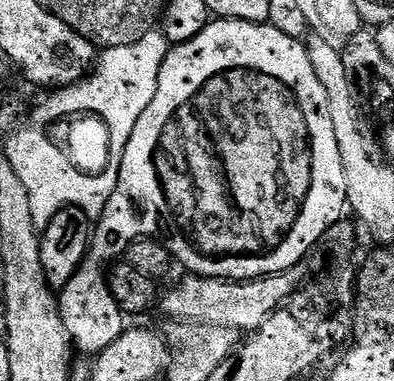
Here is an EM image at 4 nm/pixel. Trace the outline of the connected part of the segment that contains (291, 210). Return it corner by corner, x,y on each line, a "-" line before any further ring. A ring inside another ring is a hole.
213,19
197,34
197,36
190,38
185,44
177,44
169,47
168,57
162,62
162,70
158,74
158,90
154,90
154,102
150,102
150,106
146,106
146,111
142,113
142,118
138,118
138,126
134,126
134,134
130,134
130,142
122,154
120,173
118,174
118,186
114,190
114,194
111,198
108,199
108,204
104,207
104,212
95,221
94,243
89,247
88,254
80,264
79,270
74,274
74,278
70,278
70,282
66,282
66,286
59,289
58,299
60,313
62,314
62,322
64,323
64,329
68,335
71,347
75,349
77,353
85,352
89,358
92,358
102,350
106,350
106,346
110,346
110,342
114,342
120,336
122,331
122,325
120,325
120,319
122,319
121,313
116,310
111,310
112,312
96,312
96,275
99,274
100,267
103,266
104,260
112,260
111,262
119,261
121,257
125,255
126,249
136,240
159,240
160,243
164,245
164,249
172,256
173,261
175,261
179,267
181,264
182,267
188,268
184,270
187,270
193,276
205,276
206,278
218,278
219,280
238,280
241,282
245,280
259,280
261,277
273,276
276,273
282,273
288,269
295,269
298,265
296,263
298,263
320,239
323,238
324,240
325,237
329,235
332,227
342,220
342,217
345,215
343,212
346,212
347,203
345,171
342,168
341,155
338,152
333,119
330,118
329,99
326,96
325,87
318,82
318,77
314,72
313,66
311,66
307,47
302,46
301,41
290,38
286,34
282,34
282,30
273,28
272,25
267,22
263,24
251,24
245,20
-
276,84
280,84
280,88
284,88
284,92
276,92

